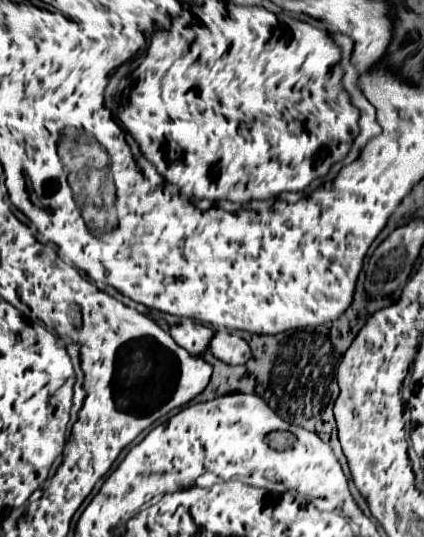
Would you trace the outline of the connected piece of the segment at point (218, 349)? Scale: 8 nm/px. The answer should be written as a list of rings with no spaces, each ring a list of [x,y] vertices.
[[[218,330],[216,340],[212,340],[212,354],[226,364],[246,364],[252,358],[248,342],[228,330]]]

